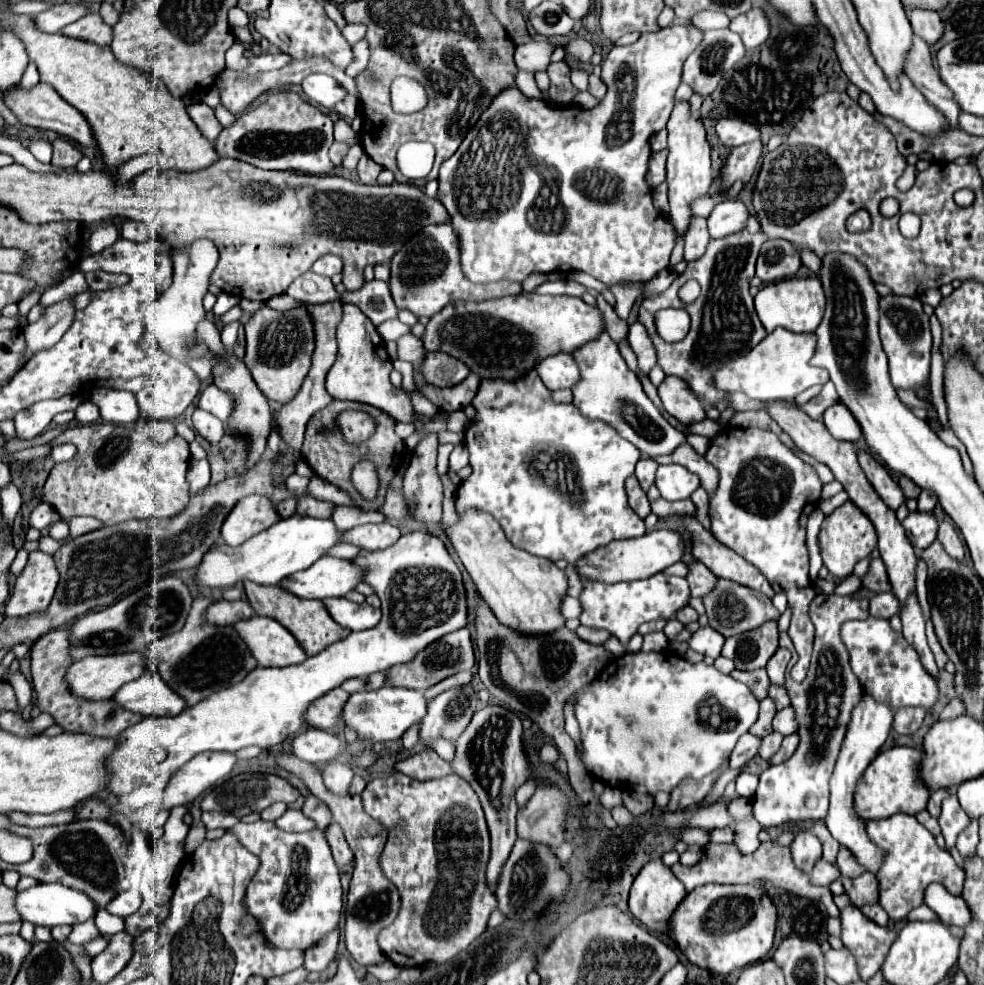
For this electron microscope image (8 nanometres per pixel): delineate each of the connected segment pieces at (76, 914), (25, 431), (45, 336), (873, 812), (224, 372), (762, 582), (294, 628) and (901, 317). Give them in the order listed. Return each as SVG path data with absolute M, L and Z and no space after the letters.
M37 883L35 887L21 891L17 895L17 911L23 921L29 921L33 925L55 927L55 925L77 925L93 919L99 911L99 905L95 905L95 901L87 897L87 893L79 893L77 889L59 883Z
M61 397L61 399L53 399L53 401L39 401L29 409L23 409L15 415L15 429L17 429L17 437L19 439L35 439L37 435L41 435L41 431L45 431L53 419L55 413L61 411L75 411L77 405L81 403L79 397Z
M65 299L61 303L47 307L45 315L37 323L27 325L23 331L25 341L27 341L27 353L23 353L23 365L35 353L55 345L61 339L61 335L65 333L65 329L69 329L73 315L75 315L75 309L71 305L71 299Z
M891 747L881 751L875 761L865 769L863 779L859 779L855 791L855 809L857 815L865 821L869 819L885 819L899 813L915 815L927 807L929 789L923 785L919 777L919 761L921 753L911 747Z
M231 359L229 365L221 365L217 363L213 367L213 377L215 377L215 385L225 389L225 391L231 391L235 397L237 397L237 405L235 405L235 411L231 415L231 421L229 421L229 427L235 429L237 433L241 435L247 435L249 441L251 441L251 453L249 453L249 465L255 465L255 461L263 455L265 451L265 445L267 445L267 437L269 437L269 431L271 431L271 421L273 421L273 415L271 415L271 409L267 405L267 397L259 391L259 387L255 385L255 381L251 379L251 373L247 371L245 363L241 363L239 359Z
M685 517L685 525L693 537L695 559L705 563L717 577L735 581L735 583L745 585L745 587L751 587L755 591L765 593L767 597L775 595L769 581L759 573L759 569L755 569L755 565L751 565L743 557L735 555L735 551L731 551L723 543L719 543L707 529L703 529L697 523L697 519Z
M243 581L247 599L251 603L251 607L255 609L257 615L265 615L271 617L275 621L279 621L283 627L287 627L295 639L301 643L303 649L307 649L307 655L317 655L319 651L323 651L327 645L345 639L349 635L349 629L343 629L341 625L337 625L331 615L327 613L323 601L309 601L309 599L301 599L295 597L293 593L281 589L279 585L259 585L259 583L251 583L251 581Z
M885 295L879 299L879 333L883 351L889 357L889 375L895 387L915 389L915 385L923 383L929 375L931 363L931 331L929 331L929 317L923 313L923 303L911 297L899 295Z

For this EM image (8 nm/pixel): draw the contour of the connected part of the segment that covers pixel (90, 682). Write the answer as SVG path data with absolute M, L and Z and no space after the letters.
M143 651L135 653L117 653L117 655L93 655L85 657L81 661L75 661L67 671L67 681L71 685L71 691L85 699L107 699L117 693L125 683L137 679L147 671L147 657L143 657Z

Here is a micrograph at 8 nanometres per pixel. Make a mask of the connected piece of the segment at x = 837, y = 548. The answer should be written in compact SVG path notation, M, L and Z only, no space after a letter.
M847 501L841 507L837 507L831 515L825 517L819 533L819 547L825 567L831 571L831 575L845 579L853 573L853 567L857 561L871 555L871 551L877 547L877 533L873 529L873 523L861 509L857 509L855 503Z

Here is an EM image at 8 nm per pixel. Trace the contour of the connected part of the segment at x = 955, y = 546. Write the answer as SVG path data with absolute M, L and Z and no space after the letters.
M943 521L939 523L939 535L937 539L941 541L943 549L955 557L957 561L965 561L965 547L963 547L963 541L959 537L959 533L955 531L955 525L949 523L949 521Z

